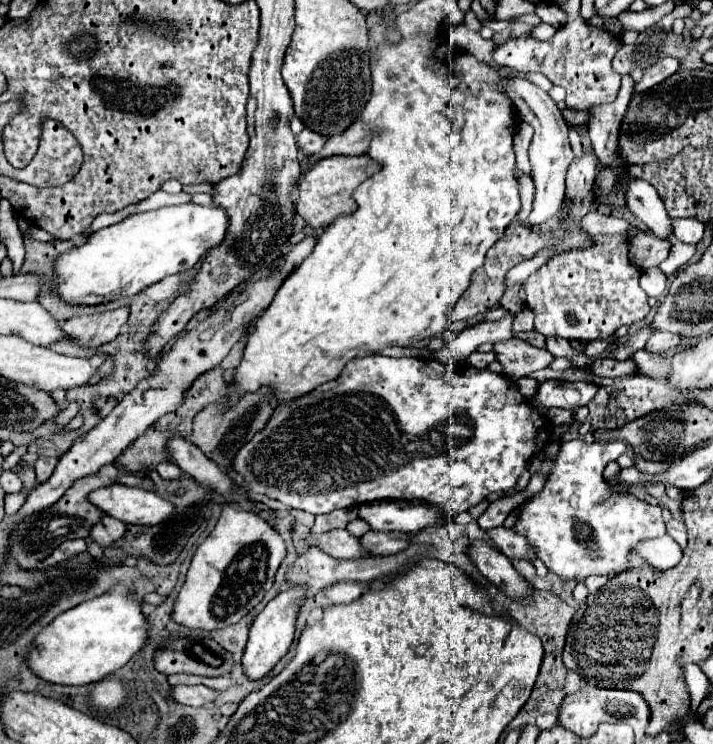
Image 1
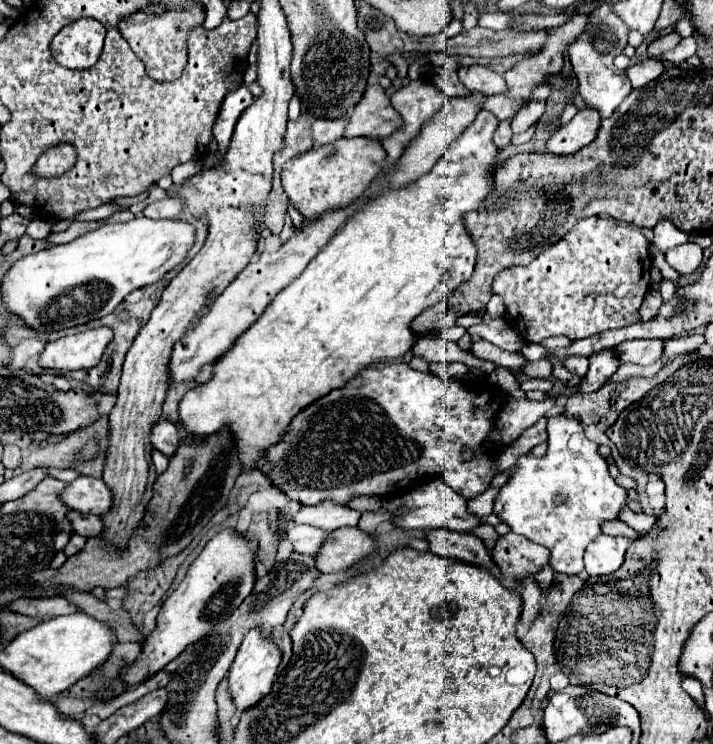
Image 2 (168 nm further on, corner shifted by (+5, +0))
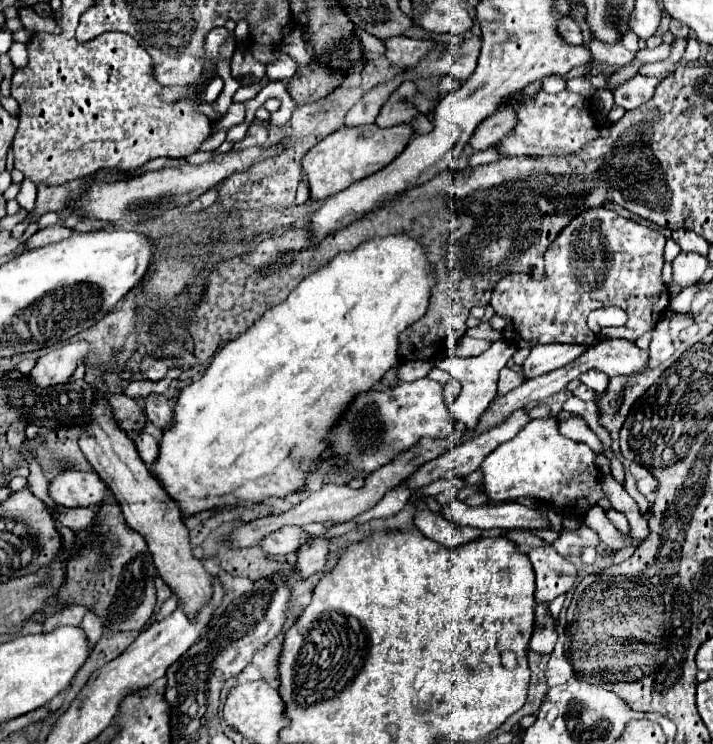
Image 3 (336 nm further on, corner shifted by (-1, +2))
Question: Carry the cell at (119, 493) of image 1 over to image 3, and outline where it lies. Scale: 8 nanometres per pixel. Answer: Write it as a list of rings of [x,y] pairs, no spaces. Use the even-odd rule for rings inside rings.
[[[64,470],[60,472],[48,488],[50,498],[68,508],[86,506],[96,508],[108,492],[108,486],[96,472],[78,472],[78,470]]]

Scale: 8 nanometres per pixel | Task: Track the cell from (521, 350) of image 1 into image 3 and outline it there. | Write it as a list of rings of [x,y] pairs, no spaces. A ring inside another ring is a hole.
[[[464,336],[464,338],[460,340],[460,344],[456,346],[454,354],[460,356],[460,358],[478,356],[478,354],[482,354],[484,350],[488,350],[488,346],[490,346],[488,340],[476,340],[476,338],[468,338],[468,336]]]

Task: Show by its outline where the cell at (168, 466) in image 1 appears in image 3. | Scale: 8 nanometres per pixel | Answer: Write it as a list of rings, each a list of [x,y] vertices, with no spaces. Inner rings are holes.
[[[144,430],[144,438],[140,438],[140,446],[136,446],[136,448],[138,448],[140,458],[146,462],[146,466],[152,466],[156,462],[156,458],[158,458],[158,440],[150,430]]]

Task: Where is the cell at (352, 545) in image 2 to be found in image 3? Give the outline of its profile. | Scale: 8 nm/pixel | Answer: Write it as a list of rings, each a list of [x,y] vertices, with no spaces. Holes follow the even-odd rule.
[[[312,538],[298,550],[296,568],[300,576],[312,576],[316,572],[324,572],[326,560],[330,552],[330,540],[328,538]]]

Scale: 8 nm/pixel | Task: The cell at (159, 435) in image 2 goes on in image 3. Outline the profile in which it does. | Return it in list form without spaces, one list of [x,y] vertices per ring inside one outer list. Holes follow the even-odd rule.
[[[150,394],[146,398],[146,408],[144,408],[148,420],[160,428],[160,430],[166,430],[168,426],[172,426],[172,408],[168,406],[168,400],[166,396],[162,394]]]

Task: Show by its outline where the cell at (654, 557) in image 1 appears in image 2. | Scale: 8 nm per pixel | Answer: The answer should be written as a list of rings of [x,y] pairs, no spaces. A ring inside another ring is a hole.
[[[604,520],[604,522],[602,522],[602,532],[604,534],[620,534],[620,536],[630,539],[636,539],[641,536],[640,533],[632,528],[628,528],[628,526],[620,522],[620,520]]]

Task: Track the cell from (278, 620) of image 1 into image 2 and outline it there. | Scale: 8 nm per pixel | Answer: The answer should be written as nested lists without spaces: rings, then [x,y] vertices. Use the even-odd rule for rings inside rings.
[[[254,628],[246,634],[246,638],[230,666],[230,672],[228,672],[228,692],[230,692],[232,702],[238,712],[246,712],[252,704],[258,704],[264,696],[270,694],[280,658],[282,658],[282,654],[280,654],[278,646],[270,638],[262,638],[260,628]]]

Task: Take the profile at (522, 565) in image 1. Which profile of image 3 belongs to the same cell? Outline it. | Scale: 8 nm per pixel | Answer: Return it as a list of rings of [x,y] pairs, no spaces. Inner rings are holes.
[[[538,604],[536,606],[536,620],[534,620],[534,634],[530,640],[532,650],[540,650],[540,654],[548,654],[556,646],[556,630],[554,630],[556,620],[552,618],[548,604]]]

